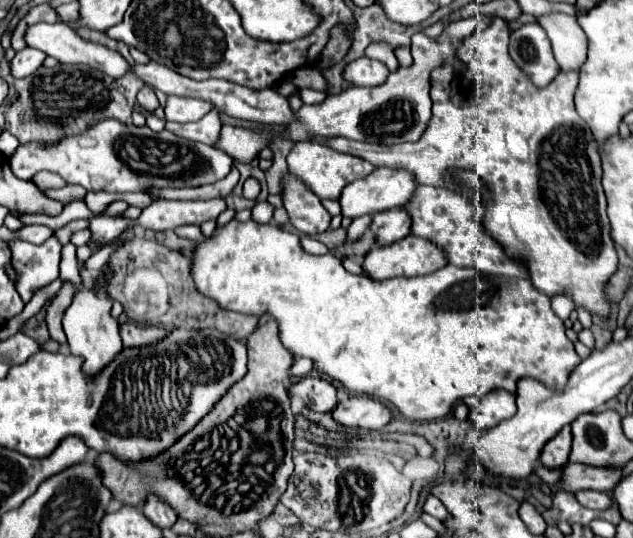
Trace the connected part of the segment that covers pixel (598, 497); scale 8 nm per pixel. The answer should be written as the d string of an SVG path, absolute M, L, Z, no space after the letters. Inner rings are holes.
M580 491L576 493L576 499L582 507L594 509L594 511L604 511L610 507L610 497L602 491Z

